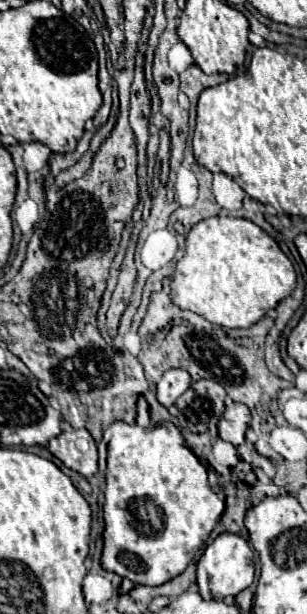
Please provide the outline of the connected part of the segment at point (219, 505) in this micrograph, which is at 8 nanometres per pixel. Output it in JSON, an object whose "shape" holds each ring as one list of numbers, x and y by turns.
{"shape":[[117,421,111,425,111,441,107,451,101,567,105,571,117,573,119,577,131,579,135,585,163,585,183,573,201,545,209,539,223,515,225,499,221,499,209,487,207,469,187,447,181,431,169,421,149,429]]}

